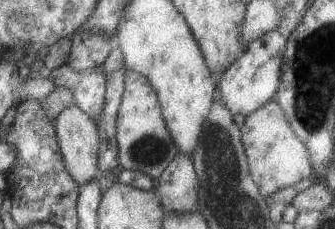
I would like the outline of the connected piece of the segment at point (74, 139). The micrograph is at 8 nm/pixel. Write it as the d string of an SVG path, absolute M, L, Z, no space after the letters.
M73 105L73 107L61 111L53 122L56 127L61 155L71 177L75 179L78 185L97 181L101 175L99 172L99 146L101 141L96 123L78 105Z

